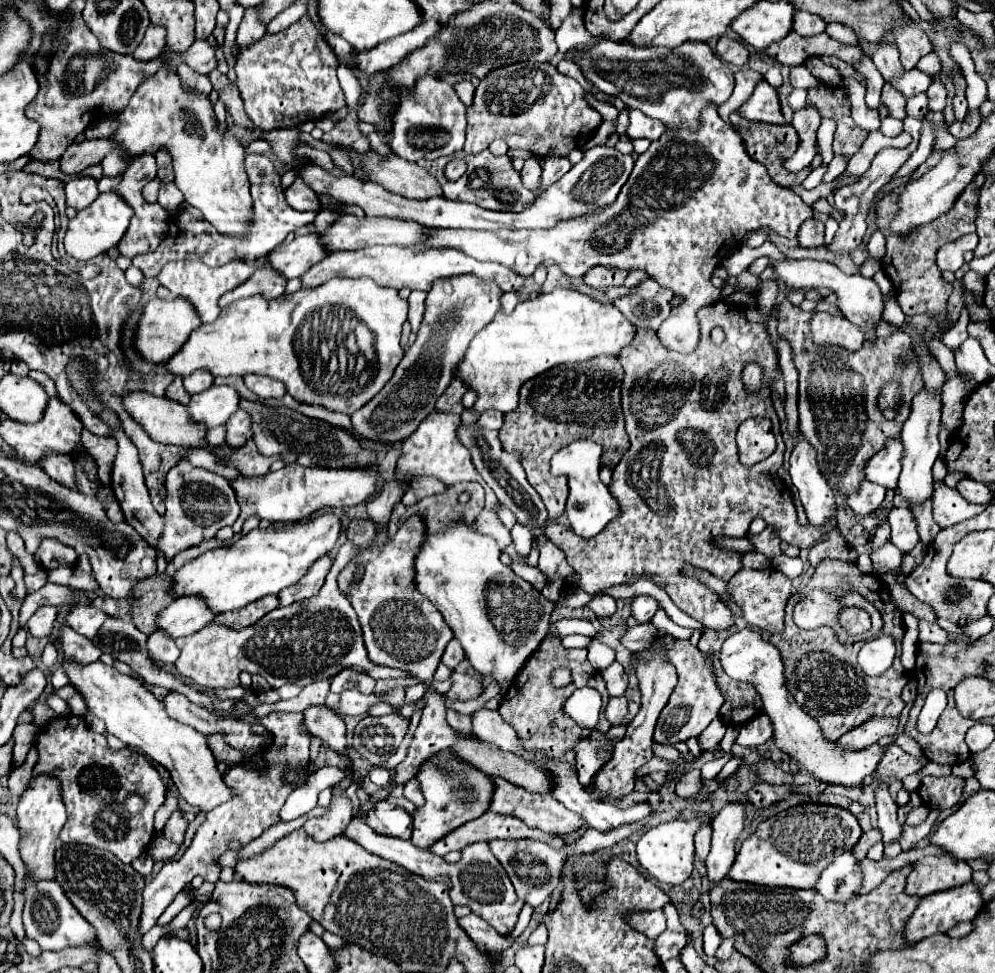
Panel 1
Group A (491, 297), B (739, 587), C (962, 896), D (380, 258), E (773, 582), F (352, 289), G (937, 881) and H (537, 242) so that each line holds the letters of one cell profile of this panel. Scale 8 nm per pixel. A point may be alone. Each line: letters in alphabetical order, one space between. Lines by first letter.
A
B E
C
D
F
G
H

